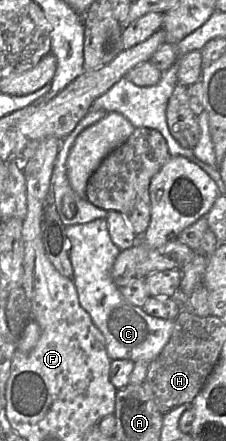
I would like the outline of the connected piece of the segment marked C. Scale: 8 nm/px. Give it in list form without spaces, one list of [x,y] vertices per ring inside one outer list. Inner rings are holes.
[[[106,218],[66,226],[66,235],[70,241],[73,282],[79,303],[103,334],[109,358],[128,359],[133,362],[143,359],[151,362],[168,343],[174,320],[150,316],[141,307],[131,305],[123,298],[110,276],[120,249],[110,238]]]

